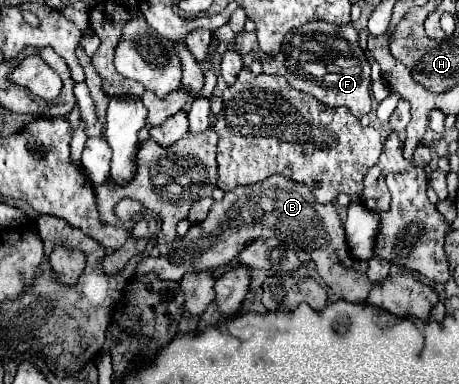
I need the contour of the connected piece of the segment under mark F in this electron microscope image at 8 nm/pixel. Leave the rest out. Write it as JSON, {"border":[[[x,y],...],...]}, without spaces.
{"border":[[[309,22],[297,28],[297,38],[289,42],[277,56],[263,60],[265,74],[279,74],[301,92],[315,96],[325,106],[345,106],[353,116],[361,118],[371,110],[371,66],[359,46],[359,32],[353,24],[333,26],[325,22]]]}

